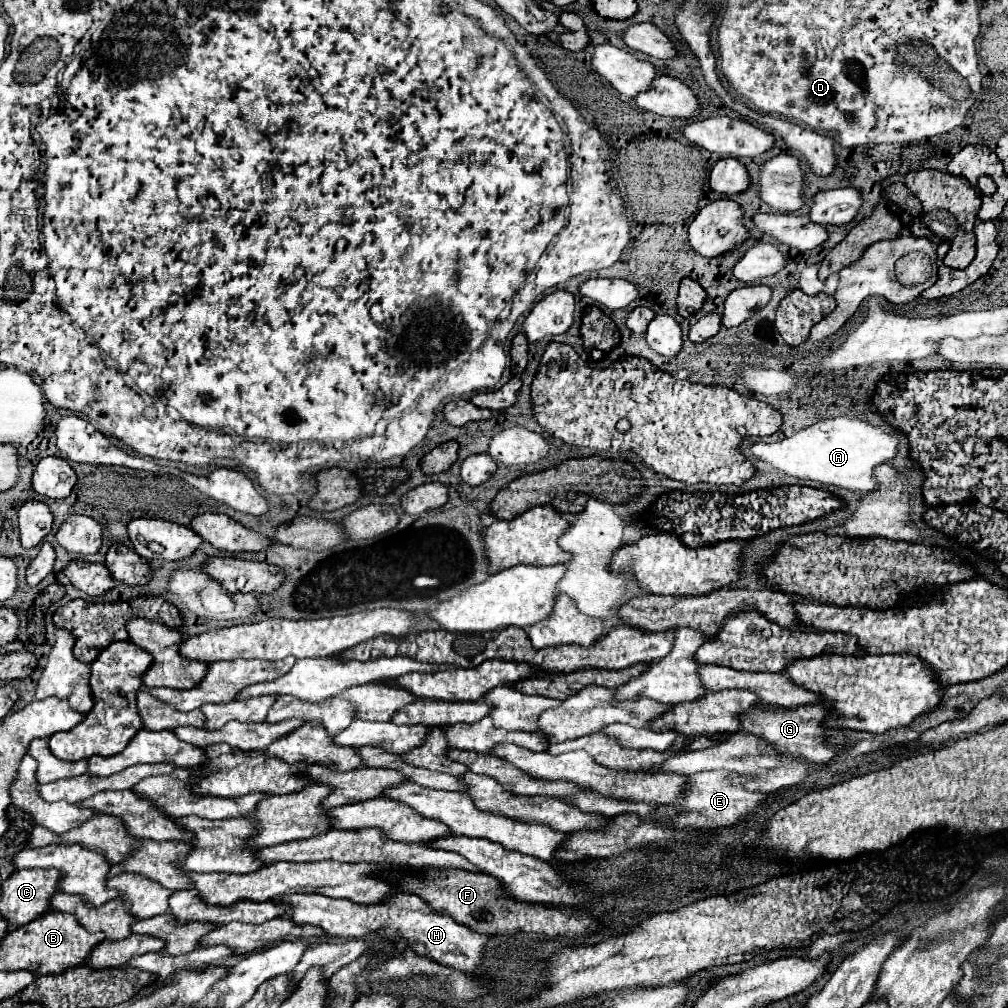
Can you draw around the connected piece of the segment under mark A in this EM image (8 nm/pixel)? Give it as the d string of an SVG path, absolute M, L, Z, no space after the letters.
M836 417L836 419L824 419L818 421L798 433L794 433L788 439L764 443L756 441L752 443L752 453L756 459L770 463L772 467L784 471L790 477L796 477L800 481L812 481L822 485L832 485L848 491L872 491L876 487L872 469L878 463L884 463L896 455L898 441L890 437L886 431L868 425L860 419L850 417Z

